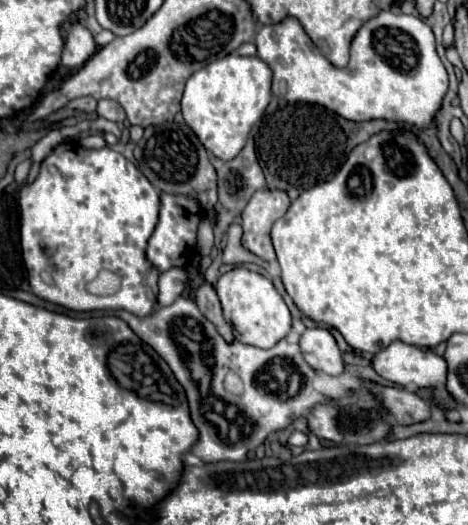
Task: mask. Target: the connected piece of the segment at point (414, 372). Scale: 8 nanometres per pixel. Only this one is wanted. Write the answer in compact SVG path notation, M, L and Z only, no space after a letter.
M393 341L391 345L383 347L379 353L375 353L371 365L383 379L403 387L409 383L415 383L417 387L435 387L437 383L445 383L445 377L447 377L447 363L443 357L435 355L429 349L425 351L425 349L407 345L403 341Z

